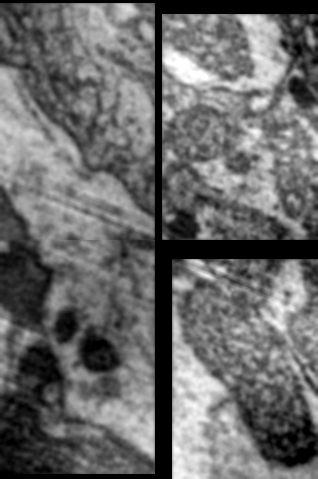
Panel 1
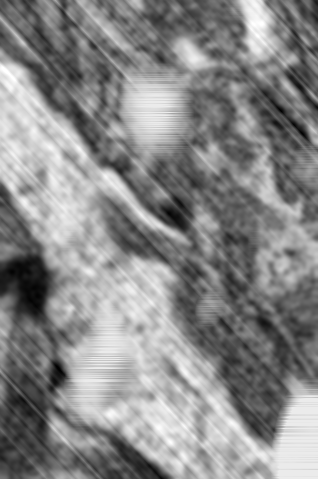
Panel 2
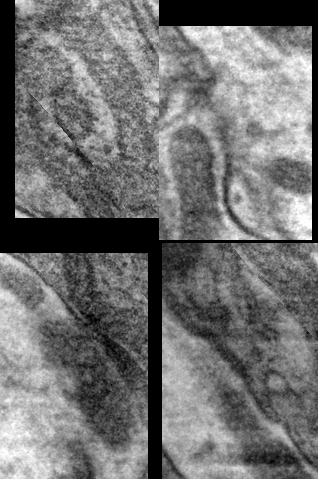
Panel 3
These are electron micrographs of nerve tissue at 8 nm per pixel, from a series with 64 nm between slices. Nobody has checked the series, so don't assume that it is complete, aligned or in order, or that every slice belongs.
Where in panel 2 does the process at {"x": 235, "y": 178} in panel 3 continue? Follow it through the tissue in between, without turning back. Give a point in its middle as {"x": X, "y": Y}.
{"x": 61, "y": 396}

